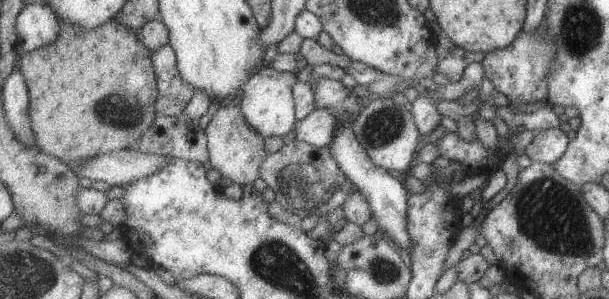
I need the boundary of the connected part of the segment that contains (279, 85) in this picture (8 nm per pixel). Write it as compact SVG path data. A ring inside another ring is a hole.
M272 66L263 68L243 88L241 101L245 117L256 131L264 137L284 137L293 130L296 131L299 124L297 105L293 90L294 80L291 74L274 69Z

